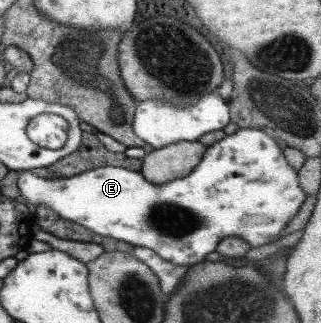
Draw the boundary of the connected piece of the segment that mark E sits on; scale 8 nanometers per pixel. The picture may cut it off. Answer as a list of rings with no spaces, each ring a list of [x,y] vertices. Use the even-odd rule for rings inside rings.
[[[238,129],[238,131],[232,133],[232,135],[226,135],[226,137],[218,137],[212,140],[212,145],[206,149],[198,165],[196,165],[187,176],[171,179],[169,182],[161,183],[160,185],[147,182],[140,172],[128,171],[126,168],[122,167],[104,166],[94,168],[90,171],[84,171],[78,175],[67,176],[66,179],[46,179],[35,175],[35,173],[29,170],[18,170],[16,187],[19,194],[35,207],[38,204],[49,207],[54,213],[62,217],[62,219],[88,229],[90,234],[102,235],[102,237],[109,237],[116,239],[116,241],[124,241],[124,243],[129,243],[136,247],[146,247],[146,249],[150,249],[158,255],[160,259],[164,259],[167,262],[169,261],[174,265],[193,265],[206,261],[204,257],[211,251],[214,251],[218,241],[224,239],[224,237],[240,237],[240,239],[244,239],[250,247],[258,247],[258,245],[264,245],[264,243],[271,243],[271,241],[279,237],[280,231],[282,231],[282,229],[288,225],[288,221],[296,215],[298,207],[304,203],[305,198],[297,180],[297,170],[290,167],[290,164],[285,160],[283,151],[278,149],[276,140],[268,137],[263,131],[256,131],[256,129]]]

